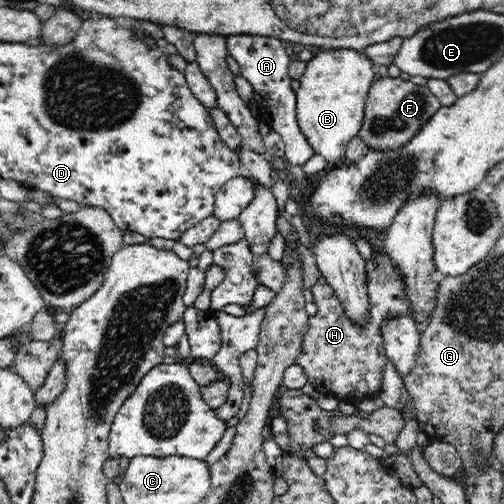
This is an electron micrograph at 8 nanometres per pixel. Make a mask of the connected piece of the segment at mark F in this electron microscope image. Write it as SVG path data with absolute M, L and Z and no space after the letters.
M382 77L373 82L365 98L363 125L355 137L369 150L380 152L398 150L408 144L442 107L441 102L430 92L427 85L419 86L400 77Z

